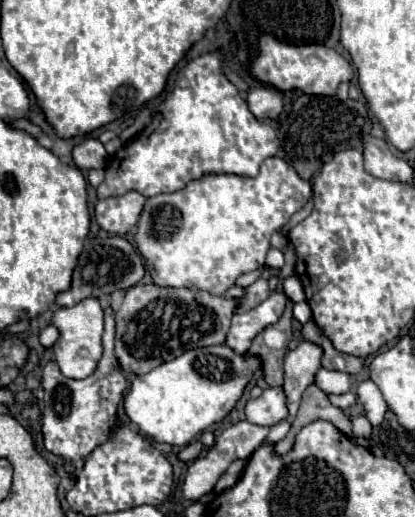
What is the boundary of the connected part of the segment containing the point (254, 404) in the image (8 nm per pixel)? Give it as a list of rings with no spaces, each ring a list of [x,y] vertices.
[[[268,387],[262,391],[258,399],[250,399],[246,403],[246,419],[254,425],[272,427],[280,421],[288,419],[286,393],[282,387]]]

